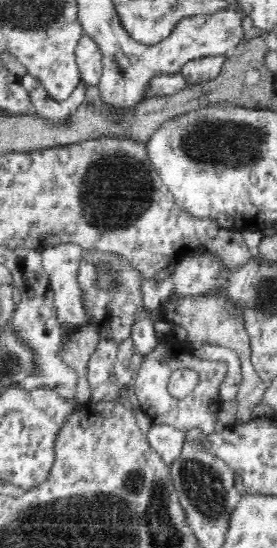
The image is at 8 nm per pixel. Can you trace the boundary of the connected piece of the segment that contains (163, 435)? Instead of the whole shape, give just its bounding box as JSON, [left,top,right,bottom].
[147,422,185,465]

